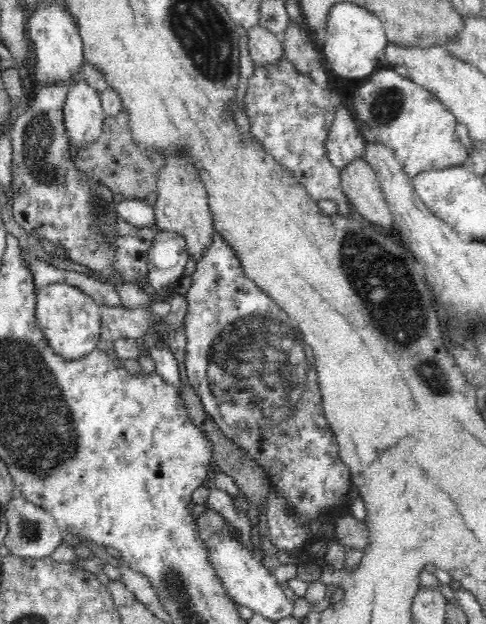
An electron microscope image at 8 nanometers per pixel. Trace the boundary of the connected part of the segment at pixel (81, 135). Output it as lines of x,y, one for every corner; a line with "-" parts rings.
82,76
77,81
71,86
64,104
64,121
70,144
80,148
101,133
105,114
100,92
89,86

